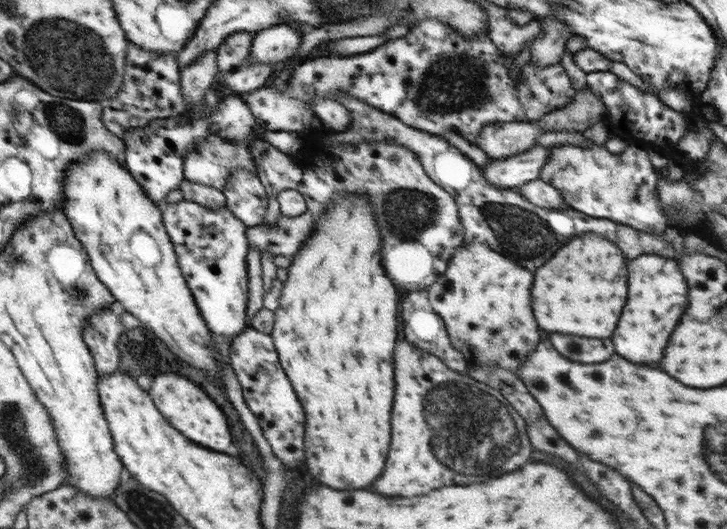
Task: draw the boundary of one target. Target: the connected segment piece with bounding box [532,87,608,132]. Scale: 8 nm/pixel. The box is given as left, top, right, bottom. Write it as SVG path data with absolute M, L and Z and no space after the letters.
M589 87L576 93L568 106L542 115L533 120L544 130L586 130L591 124L598 122L606 115L607 107L591 93Z

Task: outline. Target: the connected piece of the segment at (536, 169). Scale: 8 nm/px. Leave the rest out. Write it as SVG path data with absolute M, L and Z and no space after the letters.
M534 147L520 154L492 159L482 167L482 173L490 184L501 188L519 187L540 178L544 166L552 158L552 147Z

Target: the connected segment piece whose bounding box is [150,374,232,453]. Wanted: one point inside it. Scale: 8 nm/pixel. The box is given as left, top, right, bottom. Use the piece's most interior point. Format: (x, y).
(191, 412)

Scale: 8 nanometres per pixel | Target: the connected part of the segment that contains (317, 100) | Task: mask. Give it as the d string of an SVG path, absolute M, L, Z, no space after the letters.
M321 96L309 98L311 109L319 116L322 126L341 133L349 128L353 121L350 111L340 101Z

